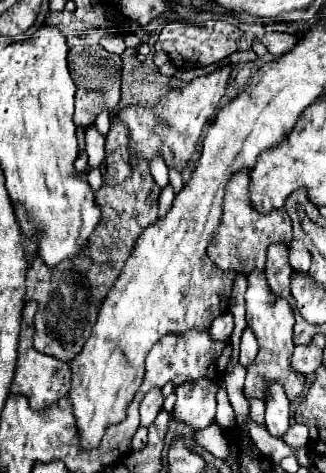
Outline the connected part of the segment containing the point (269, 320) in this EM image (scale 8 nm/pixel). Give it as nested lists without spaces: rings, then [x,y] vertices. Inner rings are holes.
[[[248,273],[248,291],[244,297],[246,297],[248,327],[252,327],[256,339],[260,343],[260,351],[258,351],[254,363],[248,365],[244,395],[248,399],[262,399],[264,401],[268,395],[268,387],[272,383],[278,383],[284,387],[290,401],[298,401],[300,397],[304,397],[308,383],[306,383],[306,375],[294,373],[290,367],[290,357],[294,351],[294,343],[292,343],[294,311],[292,311],[292,307],[288,305],[288,301],[284,301],[282,297],[278,297],[270,289],[264,273]]]

